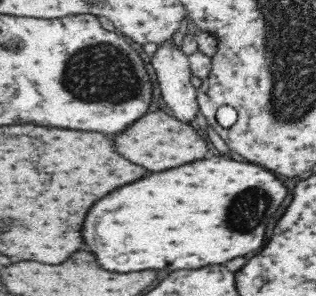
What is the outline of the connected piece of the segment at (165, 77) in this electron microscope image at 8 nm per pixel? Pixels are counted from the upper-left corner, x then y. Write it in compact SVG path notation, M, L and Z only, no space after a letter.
M165 41L151 58L163 99L173 111L173 117L191 123L200 107L196 100L197 88L191 83L193 75L188 56L173 41Z

